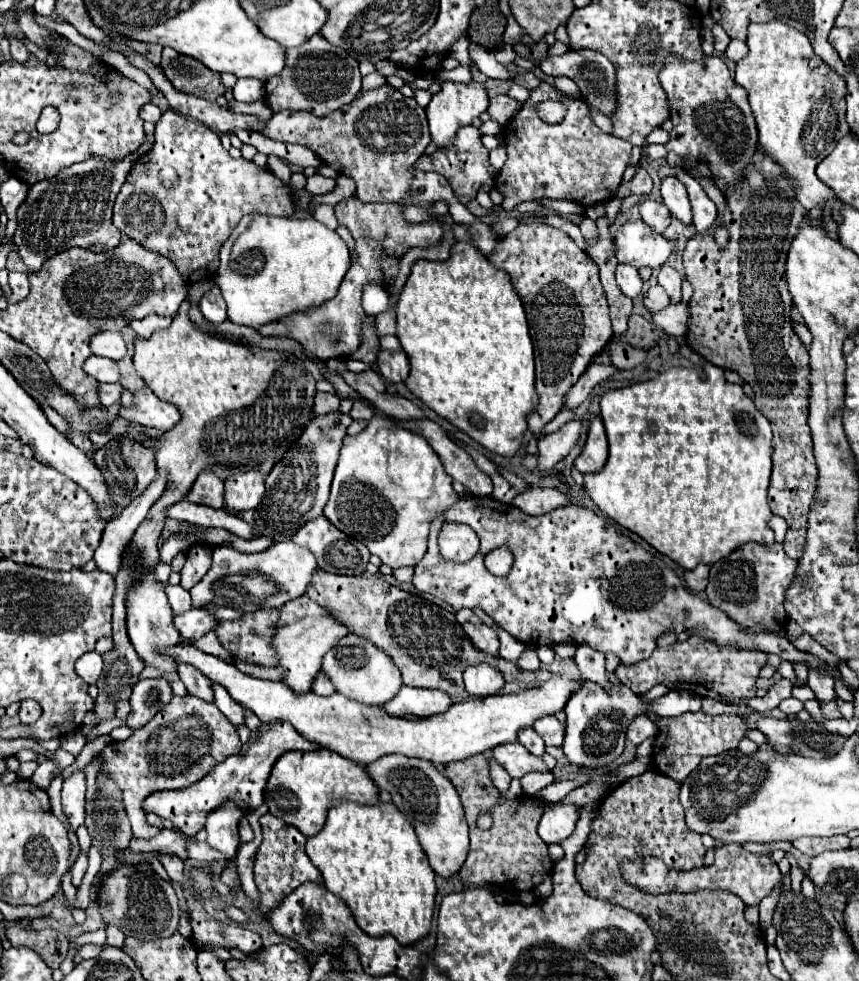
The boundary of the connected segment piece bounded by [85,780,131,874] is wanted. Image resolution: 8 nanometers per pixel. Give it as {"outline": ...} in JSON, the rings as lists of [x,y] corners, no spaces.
{"outline":[[[99,782],[97,796],[85,806],[85,826],[93,838],[93,846],[103,850],[101,872],[117,868],[115,850],[125,850],[131,840],[131,826],[125,816],[119,788],[113,782]]]}

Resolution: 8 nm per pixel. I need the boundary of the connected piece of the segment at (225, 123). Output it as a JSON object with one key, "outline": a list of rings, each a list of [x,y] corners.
{"outline":[[[107,46],[111,50],[123,52],[131,64],[137,68],[145,70],[153,84],[163,92],[163,96],[169,100],[169,106],[183,114],[191,116],[199,122],[203,122],[207,128],[213,128],[215,132],[231,132],[235,128],[241,130],[251,130],[251,132],[263,132],[267,138],[277,140],[277,142],[289,142],[289,144],[299,144],[317,154],[317,158],[331,166],[335,172],[345,174],[347,178],[355,180],[357,184],[357,198],[363,202],[411,202],[411,204],[433,204],[437,200],[445,200],[449,204],[449,214],[453,222],[461,224],[467,228],[467,232],[473,238],[475,248],[481,254],[491,254],[491,250],[497,244],[497,236],[493,234],[491,226],[481,222],[477,216],[473,216],[455,196],[449,186],[449,182],[437,174],[437,172],[421,172],[413,164],[419,160],[427,144],[431,142],[429,138],[429,128],[427,128],[427,116],[425,110],[413,100],[403,96],[399,90],[393,86],[385,84],[381,88],[369,90],[369,92],[359,92],[359,98],[355,102],[327,114],[327,118],[319,118],[315,114],[303,112],[293,112],[293,110],[283,110],[273,114],[273,118],[261,120],[255,114],[233,114],[225,108],[221,108],[215,102],[207,102],[201,98],[195,98],[191,94],[179,94],[163,76],[161,70],[153,68],[147,58],[141,58],[139,54],[131,54],[131,50],[119,50],[115,46]]]}

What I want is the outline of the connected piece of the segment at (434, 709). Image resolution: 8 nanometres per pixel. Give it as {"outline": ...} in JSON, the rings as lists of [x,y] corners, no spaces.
{"outline":[[[403,686],[399,690],[399,694],[383,704],[381,708],[391,714],[393,718],[407,718],[407,716],[433,716],[433,714],[441,714],[445,712],[449,706],[453,704],[453,700],[447,694],[441,694],[439,690],[423,690],[423,688],[411,688],[411,686]]]}

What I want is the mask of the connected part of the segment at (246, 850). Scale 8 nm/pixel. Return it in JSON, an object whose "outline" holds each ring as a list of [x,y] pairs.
{"outline":[[[263,803],[254,810],[252,816],[247,815],[247,819],[254,832],[254,840],[251,842],[243,842],[237,850],[237,874],[239,874],[239,880],[241,880],[241,886],[247,894],[247,898],[251,902],[257,902],[257,886],[253,882],[253,856],[257,852],[262,842],[262,828],[259,823],[259,819],[262,815],[268,812],[267,804]]]}

